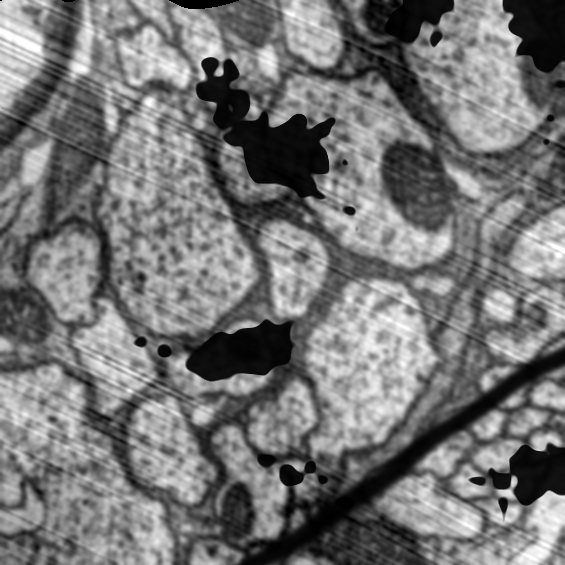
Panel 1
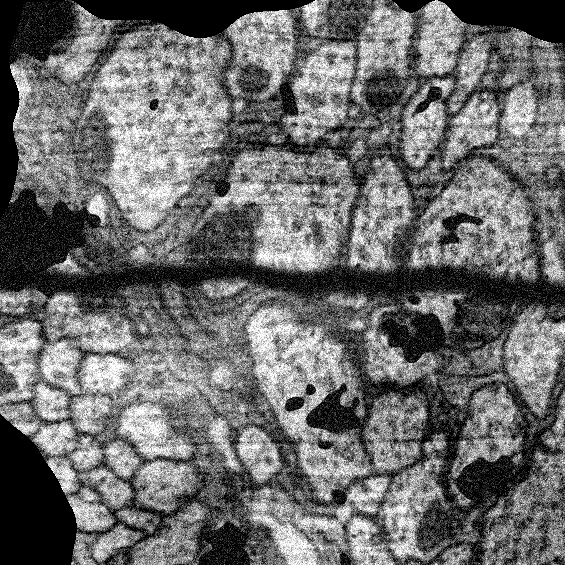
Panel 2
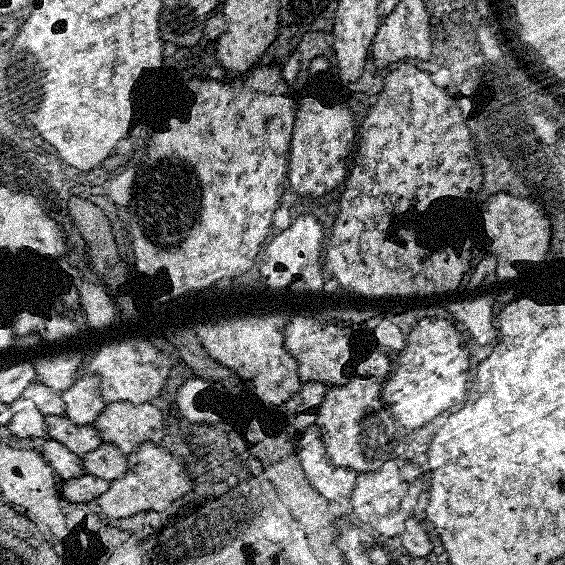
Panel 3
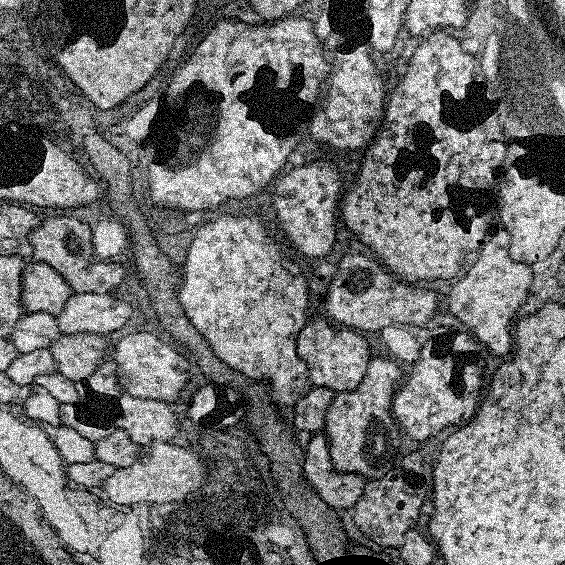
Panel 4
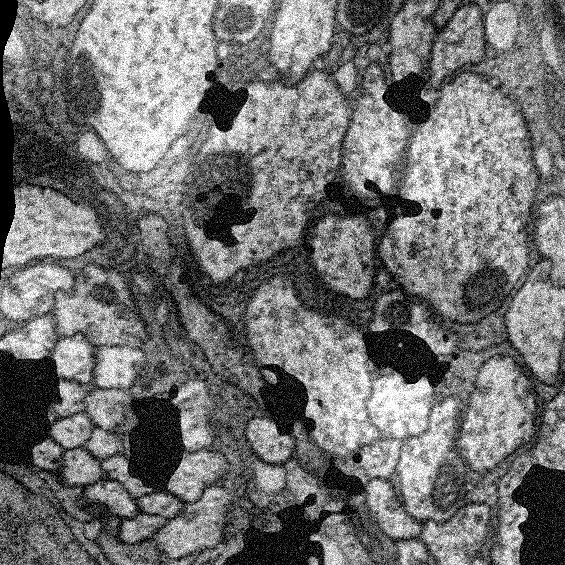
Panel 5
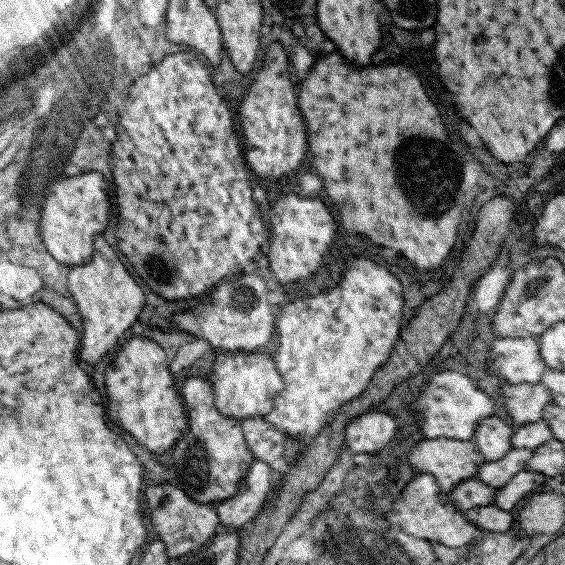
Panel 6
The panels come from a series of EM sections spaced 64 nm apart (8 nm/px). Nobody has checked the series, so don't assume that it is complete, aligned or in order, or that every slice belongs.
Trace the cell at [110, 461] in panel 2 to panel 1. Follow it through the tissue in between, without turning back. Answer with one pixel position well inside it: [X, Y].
[485, 423]

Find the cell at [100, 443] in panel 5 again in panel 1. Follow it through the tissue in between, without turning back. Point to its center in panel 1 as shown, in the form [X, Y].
[521, 422]

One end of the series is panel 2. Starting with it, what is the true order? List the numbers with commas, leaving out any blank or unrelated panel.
2, 5, 6, 3, 4, 1

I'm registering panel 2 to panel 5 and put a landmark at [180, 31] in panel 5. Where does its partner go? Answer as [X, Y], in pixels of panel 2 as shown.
[196, 82]

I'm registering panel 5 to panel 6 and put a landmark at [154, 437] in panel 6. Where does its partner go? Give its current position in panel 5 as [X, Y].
[487, 456]

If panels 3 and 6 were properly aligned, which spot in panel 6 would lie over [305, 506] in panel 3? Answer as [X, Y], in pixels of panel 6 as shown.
[262, 534]

